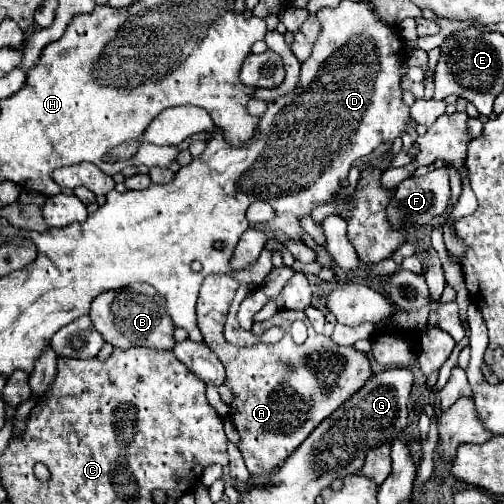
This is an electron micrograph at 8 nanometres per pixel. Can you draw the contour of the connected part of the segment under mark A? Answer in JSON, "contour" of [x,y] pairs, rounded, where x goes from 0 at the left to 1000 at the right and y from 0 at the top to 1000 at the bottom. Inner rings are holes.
{"contour":[[[417,546],[405,554],[393,589],[393,649],[405,677],[437,704],[448,732],[448,764],[464,776],[456,827],[480,867],[476,895],[500,942],[532,942],[575,903],[647,827],[659,823],[687,792],[710,780],[738,748],[730,708],[702,692],[667,685],[655,669],[635,665],[611,641],[599,617],[552,617],[540,633],[504,641],[500,661],[516,665],[540,645],[567,657],[563,673],[548,685],[508,681],[500,688],[468,688],[444,673],[444,641],[456,601],[468,581],[468,554],[456,546]],[[599,633],[611,641],[611,673],[587,685],[575,669],[575,645]]]}

